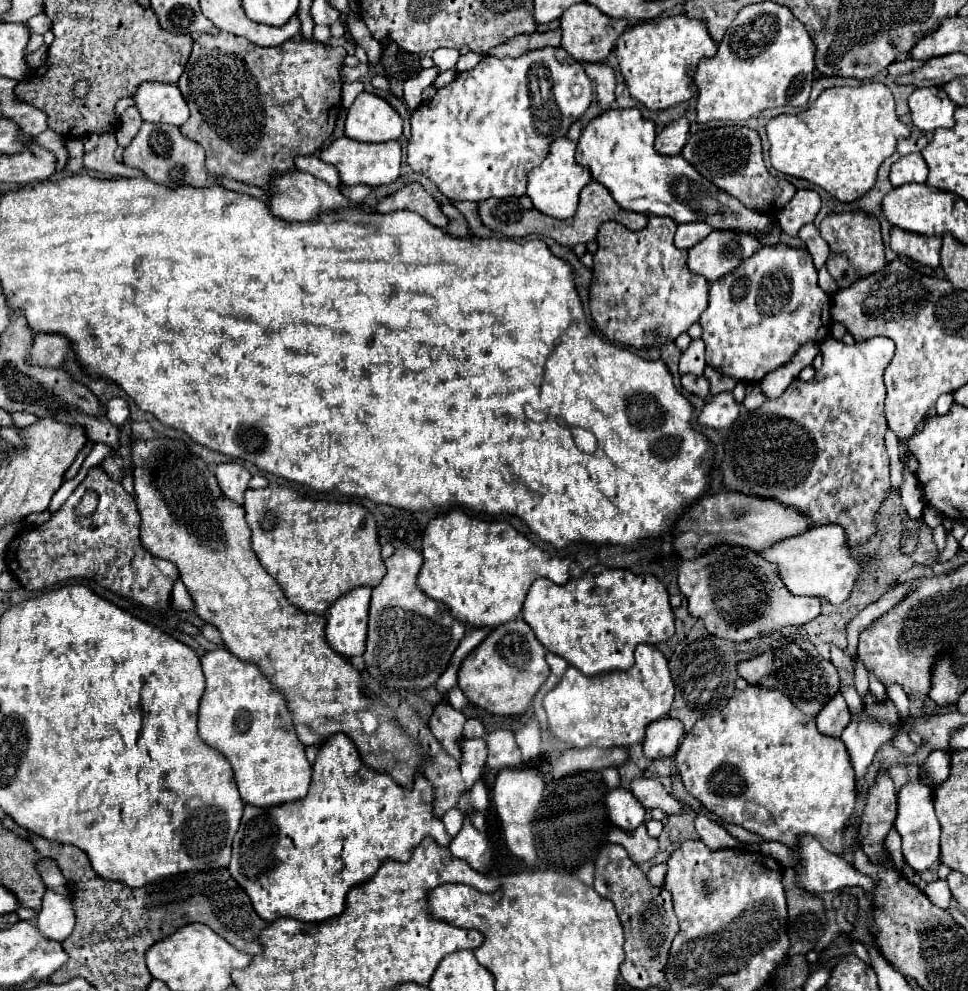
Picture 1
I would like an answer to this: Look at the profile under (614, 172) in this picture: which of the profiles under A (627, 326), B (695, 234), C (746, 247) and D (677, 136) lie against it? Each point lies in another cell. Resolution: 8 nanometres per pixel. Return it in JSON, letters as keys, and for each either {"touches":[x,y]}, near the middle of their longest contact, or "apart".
{"A":{"touches":[665,216]},"B":{"touches":[698,221]},"C":{"touches":[736,230]},"D":{"touches":[659,152]}}

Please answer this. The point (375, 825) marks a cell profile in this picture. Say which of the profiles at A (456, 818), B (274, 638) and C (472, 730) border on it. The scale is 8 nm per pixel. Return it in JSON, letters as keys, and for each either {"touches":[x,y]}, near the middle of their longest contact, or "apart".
{"A":{"touches":[444,828]},"B":{"touches":[369,766]},"C":"apart"}

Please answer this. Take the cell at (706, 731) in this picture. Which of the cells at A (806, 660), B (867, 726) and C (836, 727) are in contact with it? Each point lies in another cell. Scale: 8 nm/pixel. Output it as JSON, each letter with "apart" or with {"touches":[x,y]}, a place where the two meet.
{"A":{"touches":[786,696]},"B":{"touches":[849,758]},"C":{"touches":[822,733]}}

